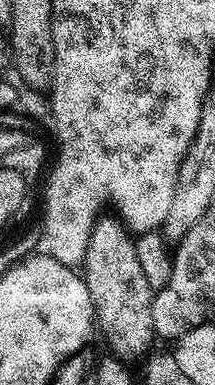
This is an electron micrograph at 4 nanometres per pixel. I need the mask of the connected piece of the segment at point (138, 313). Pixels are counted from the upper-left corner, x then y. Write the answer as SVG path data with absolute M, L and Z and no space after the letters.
M98 218L91 229L83 264L83 278L93 302L95 327L100 334L101 331L105 334L106 341L113 346L114 356L139 355L155 340L151 321L155 291L147 285L147 277L143 277L143 268L140 267L137 256L137 244L129 228L120 218L105 218Z

